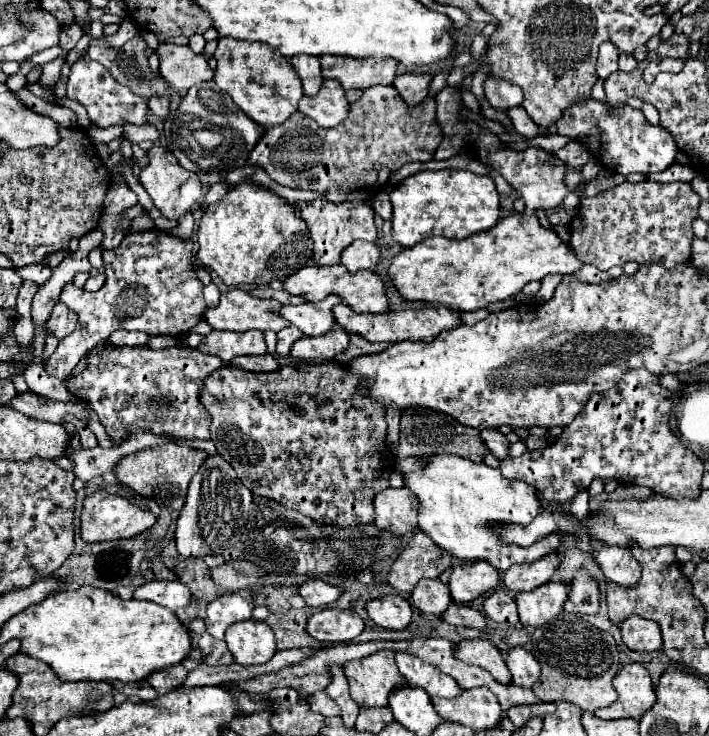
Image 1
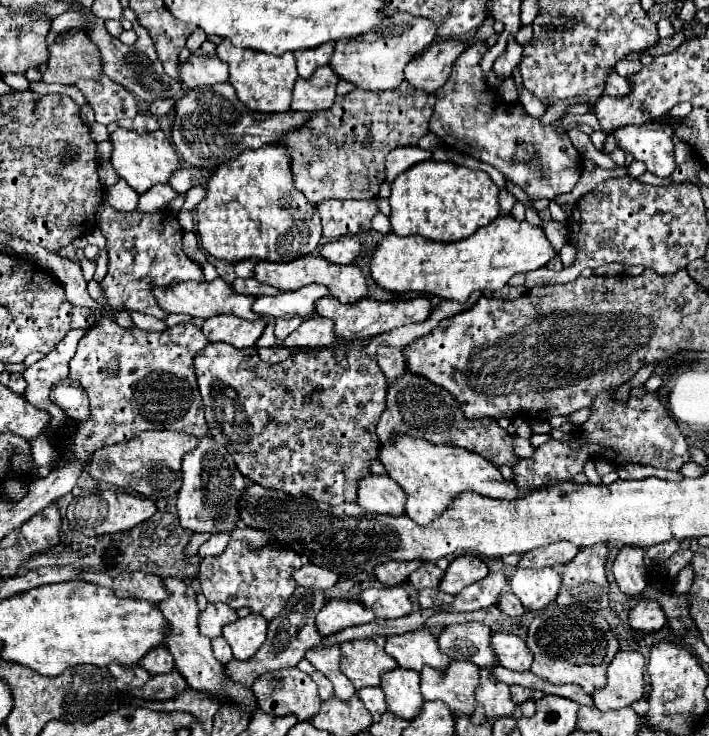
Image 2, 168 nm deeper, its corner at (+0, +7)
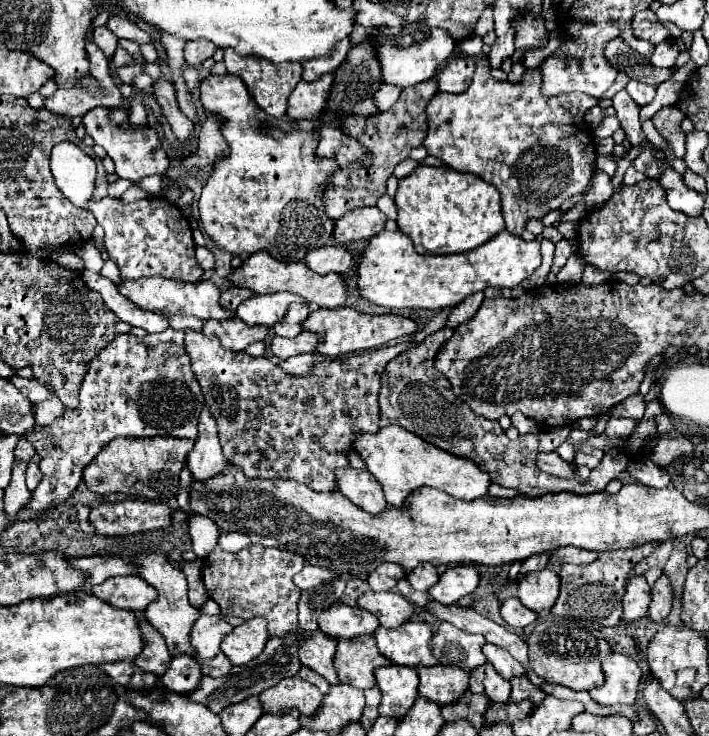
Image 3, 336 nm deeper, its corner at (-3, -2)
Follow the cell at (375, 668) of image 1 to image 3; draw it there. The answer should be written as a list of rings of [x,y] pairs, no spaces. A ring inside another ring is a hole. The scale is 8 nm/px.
[[[372,635],[338,641],[334,669],[340,683],[348,683],[356,689],[370,689],[376,685],[374,669],[382,665],[390,665],[390,661],[376,649]]]

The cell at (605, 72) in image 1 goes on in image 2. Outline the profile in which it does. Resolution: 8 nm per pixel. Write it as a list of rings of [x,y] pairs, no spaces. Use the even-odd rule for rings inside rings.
[[[613,70],[613,72],[609,72],[607,82],[605,82],[605,94],[607,96],[625,96],[625,94],[629,94],[629,82]]]

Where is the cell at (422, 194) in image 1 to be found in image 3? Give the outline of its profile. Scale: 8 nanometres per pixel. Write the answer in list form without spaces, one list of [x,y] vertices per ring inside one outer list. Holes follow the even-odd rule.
[[[418,165],[410,175],[400,179],[394,201],[398,205],[398,227],[414,241],[420,253],[448,255],[472,251],[504,229],[496,187],[472,173],[450,167]]]

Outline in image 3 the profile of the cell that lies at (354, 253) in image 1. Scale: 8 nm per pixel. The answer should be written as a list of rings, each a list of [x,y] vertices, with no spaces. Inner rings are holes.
[[[342,245],[332,247],[320,247],[314,251],[308,251],[304,257],[304,265],[316,273],[346,273],[352,265],[352,255]]]

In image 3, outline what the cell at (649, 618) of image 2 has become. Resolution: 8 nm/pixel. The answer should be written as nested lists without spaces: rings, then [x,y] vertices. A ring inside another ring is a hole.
[[[660,575],[660,579],[654,583],[652,587],[652,603],[650,603],[650,611],[648,611],[648,617],[656,623],[664,623],[668,613],[670,613],[670,607],[672,607],[672,601],[674,601],[674,593],[672,593],[672,583],[668,579],[668,575]]]

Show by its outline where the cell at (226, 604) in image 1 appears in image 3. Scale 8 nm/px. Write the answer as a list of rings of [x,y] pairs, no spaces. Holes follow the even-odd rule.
[[[218,615],[198,617],[190,633],[190,643],[196,651],[196,661],[204,663],[216,657],[220,653],[220,641],[228,631],[232,631],[232,627]]]

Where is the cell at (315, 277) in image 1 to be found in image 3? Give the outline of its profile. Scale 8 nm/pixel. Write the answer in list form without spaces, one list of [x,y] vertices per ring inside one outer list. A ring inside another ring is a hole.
[[[254,253],[252,257],[248,257],[238,269],[230,271],[230,275],[226,277],[234,287],[244,287],[250,289],[256,295],[264,295],[264,293],[278,293],[278,291],[286,291],[292,295],[302,297],[312,309],[336,309],[342,307],[344,299],[346,299],[346,283],[338,273],[328,273],[328,275],[320,275],[320,273],[312,273],[304,263],[296,263],[296,261],[276,261],[272,259],[270,253]]]

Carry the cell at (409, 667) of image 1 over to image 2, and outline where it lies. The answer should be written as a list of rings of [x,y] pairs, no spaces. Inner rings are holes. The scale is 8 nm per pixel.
[[[415,630],[401,636],[389,636],[385,652],[397,660],[401,668],[421,672],[423,666],[445,672],[449,668],[449,656],[439,650],[437,638],[429,630]]]

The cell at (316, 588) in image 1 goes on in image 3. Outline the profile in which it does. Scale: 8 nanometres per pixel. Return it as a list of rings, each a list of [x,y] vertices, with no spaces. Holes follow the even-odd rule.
[[[304,565],[304,569],[294,575],[294,583],[300,589],[312,589],[312,587],[316,587],[320,583],[332,581],[334,577],[336,575],[330,569],[322,569],[322,567],[316,567],[316,565]]]

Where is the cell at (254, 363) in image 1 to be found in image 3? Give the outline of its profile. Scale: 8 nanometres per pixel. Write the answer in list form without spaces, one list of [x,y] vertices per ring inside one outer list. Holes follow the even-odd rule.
[[[302,353],[302,355],[290,357],[290,359],[286,359],[286,361],[280,361],[278,365],[280,365],[284,371],[288,371],[290,375],[306,377],[308,373],[312,373],[314,359],[312,359],[312,353]]]

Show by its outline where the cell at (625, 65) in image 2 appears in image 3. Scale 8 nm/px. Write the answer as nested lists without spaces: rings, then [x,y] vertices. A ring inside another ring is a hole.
[[[630,81],[628,87],[626,87],[626,91],[630,93],[630,97],[632,97],[640,107],[648,105],[648,103],[656,97],[656,89],[654,89],[654,87],[650,87],[650,85],[646,85],[646,83],[638,83],[638,81]]]

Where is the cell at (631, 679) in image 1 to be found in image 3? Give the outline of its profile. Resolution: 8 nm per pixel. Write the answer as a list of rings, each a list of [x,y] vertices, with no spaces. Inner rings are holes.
[[[612,653],[602,661],[604,685],[590,689],[594,701],[600,705],[632,705],[638,697],[642,671],[632,657]]]

